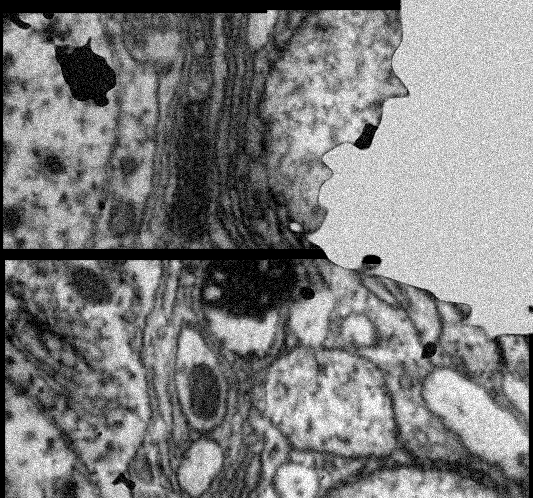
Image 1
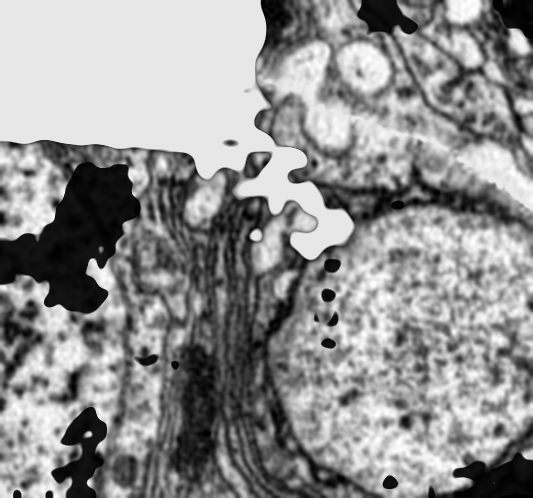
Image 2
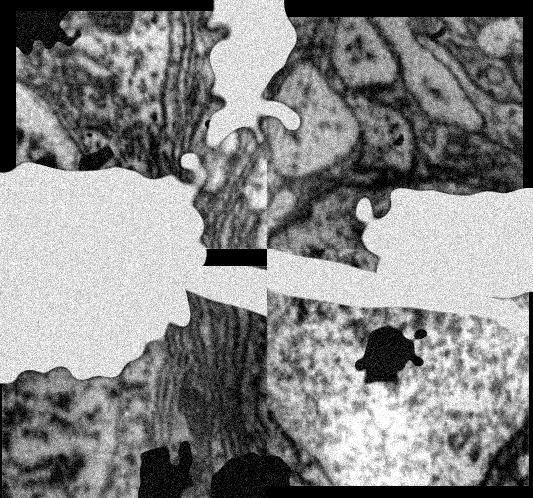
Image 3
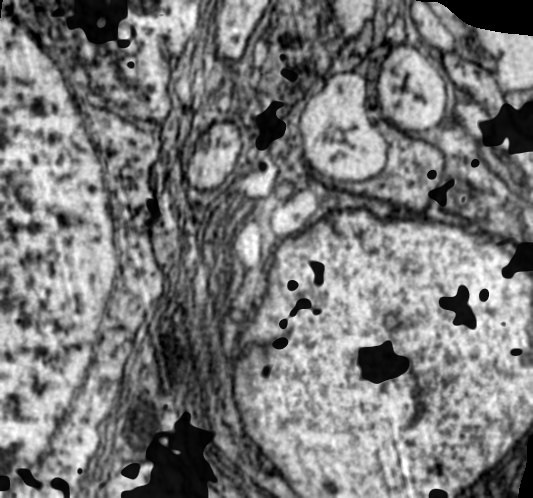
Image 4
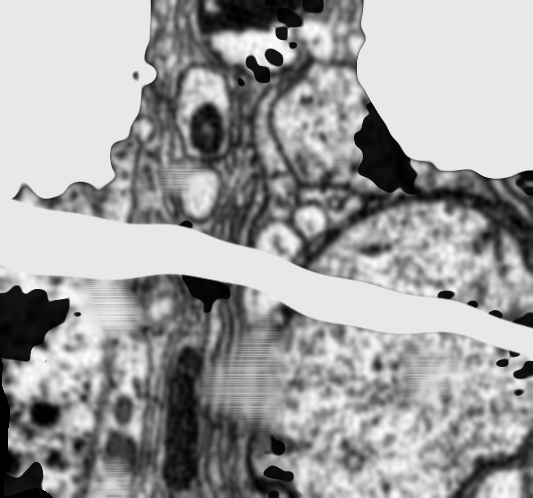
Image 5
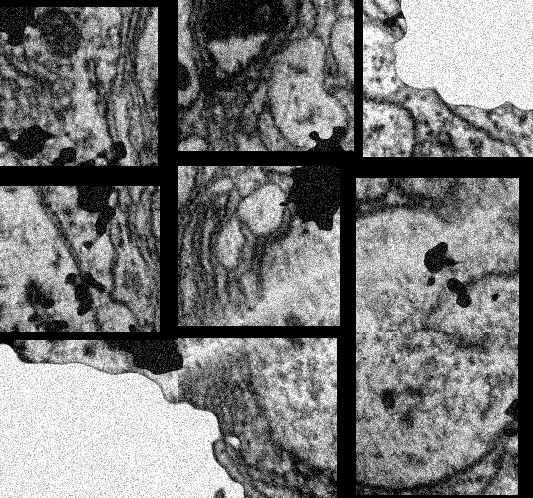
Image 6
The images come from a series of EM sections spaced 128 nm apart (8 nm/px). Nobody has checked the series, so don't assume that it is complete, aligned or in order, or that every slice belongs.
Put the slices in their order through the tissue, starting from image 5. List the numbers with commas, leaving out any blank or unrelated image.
5, 1, 2, 6, 4, 3

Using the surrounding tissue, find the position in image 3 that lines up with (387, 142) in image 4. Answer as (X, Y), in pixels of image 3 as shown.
(355, 117)

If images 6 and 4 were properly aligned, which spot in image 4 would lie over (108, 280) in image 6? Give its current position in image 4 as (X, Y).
(134, 227)

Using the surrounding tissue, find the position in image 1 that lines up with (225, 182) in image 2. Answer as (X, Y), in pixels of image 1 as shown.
(222, 439)

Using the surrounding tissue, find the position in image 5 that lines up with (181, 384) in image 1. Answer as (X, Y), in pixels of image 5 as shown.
(181, 103)

